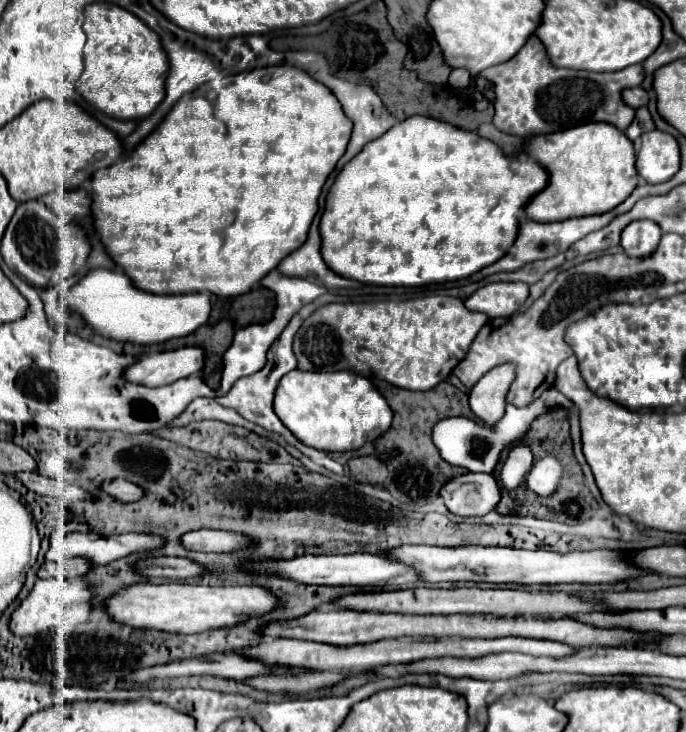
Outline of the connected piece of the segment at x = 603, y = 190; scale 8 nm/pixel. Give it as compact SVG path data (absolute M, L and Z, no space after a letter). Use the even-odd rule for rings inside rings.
M583 124L551 136L527 140L525 150L549 174L549 184L525 206L527 218L535 222L557 222L577 216L603 214L621 204L637 186L635 148L631 140L613 124Z

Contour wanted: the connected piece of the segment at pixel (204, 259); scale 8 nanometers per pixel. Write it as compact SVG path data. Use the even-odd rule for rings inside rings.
M289 64L255 68L235 76L225 76L217 84L203 84L195 90L195 94L189 92L187 96L181 96L175 108L165 116L165 120L155 128L155 132L139 144L139 148L131 156L119 160L119 164L113 164L111 168L105 168L103 172L97 172L91 178L95 230L107 246L111 258L117 262L117 266L121 266L127 272L127 276L133 276L139 288L145 288L155 294L183 294L189 290L211 292L217 296L245 294L251 290L255 282L263 280L273 268L277 268L285 256L289 256L293 250L305 244L309 236L309 226L317 214L317 200L321 188L327 176L333 172L337 160L345 154L345 148L351 140L351 132L353 124L345 116L337 96L331 90L327 90L325 84L315 80L309 72Z

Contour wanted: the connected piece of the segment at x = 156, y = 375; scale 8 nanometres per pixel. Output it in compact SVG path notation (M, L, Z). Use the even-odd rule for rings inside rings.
M185 346L171 352L143 356L127 370L127 380L143 386L167 386L181 378L199 374L205 366L205 352L199 346Z

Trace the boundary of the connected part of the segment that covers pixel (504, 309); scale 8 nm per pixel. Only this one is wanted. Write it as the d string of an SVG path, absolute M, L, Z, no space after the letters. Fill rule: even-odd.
M523 282L487 284L473 292L465 304L473 312L483 312L489 318L507 318L515 314L529 296L529 286Z

